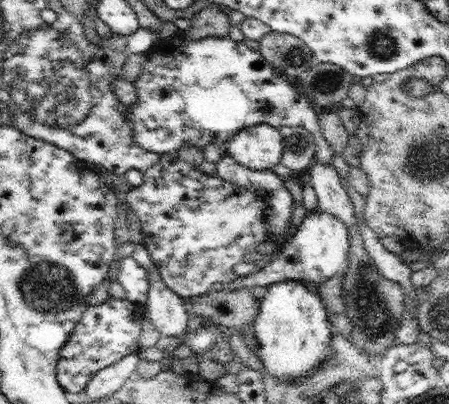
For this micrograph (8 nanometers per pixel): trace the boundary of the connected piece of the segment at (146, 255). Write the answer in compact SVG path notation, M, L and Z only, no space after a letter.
M143 243L136 244L130 256L148 272L150 286L144 311L150 317L150 322L160 334L184 340L189 319L184 298L166 286L150 257L150 251Z

